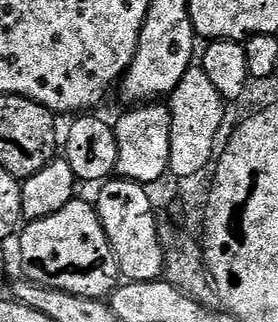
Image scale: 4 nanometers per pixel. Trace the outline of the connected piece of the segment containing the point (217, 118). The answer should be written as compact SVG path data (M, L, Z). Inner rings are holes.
M193 64L186 76L178 80L178 88L170 95L172 127L170 128L170 160L168 168L173 178L189 178L196 170L208 164L214 140L221 136L220 126L224 123L226 103L220 93L210 84L204 67Z

